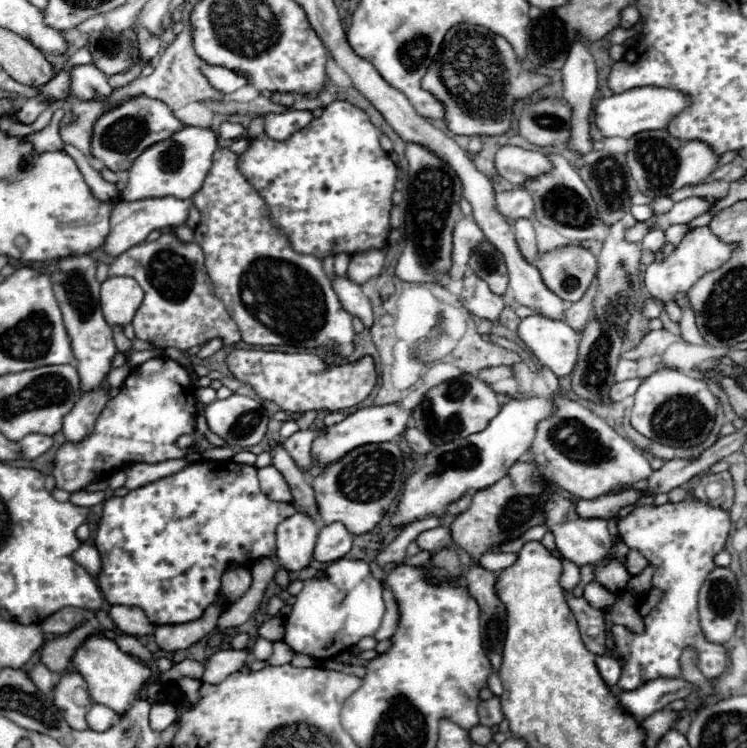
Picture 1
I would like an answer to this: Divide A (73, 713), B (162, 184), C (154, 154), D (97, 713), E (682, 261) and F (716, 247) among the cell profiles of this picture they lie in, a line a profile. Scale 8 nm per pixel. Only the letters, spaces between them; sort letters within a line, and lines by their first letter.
A
B C
D
E F

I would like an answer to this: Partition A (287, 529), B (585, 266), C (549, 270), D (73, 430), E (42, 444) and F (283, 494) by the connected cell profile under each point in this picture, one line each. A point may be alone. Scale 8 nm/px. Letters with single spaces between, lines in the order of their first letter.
A
B C
D
E
F

